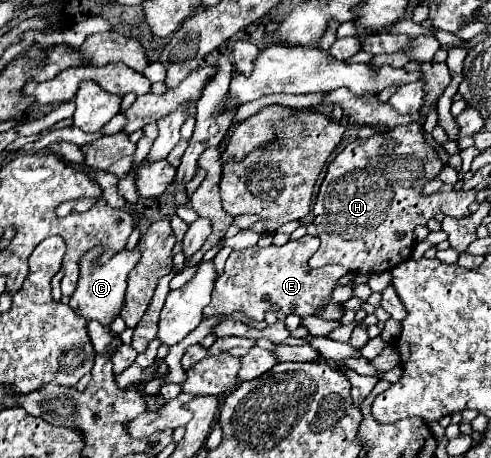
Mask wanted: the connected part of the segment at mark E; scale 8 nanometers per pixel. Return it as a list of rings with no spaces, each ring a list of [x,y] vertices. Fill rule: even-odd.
[[[305,234],[299,240],[289,240],[285,246],[269,246],[269,248],[245,248],[239,252],[231,252],[225,262],[225,272],[217,278],[213,288],[211,304],[203,310],[203,316],[215,314],[243,314],[249,320],[263,320],[263,314],[271,308],[271,304],[279,304],[283,314],[299,314],[309,316],[315,314],[317,308],[327,306],[331,300],[331,292],[337,286],[337,280],[345,276],[345,268],[309,268],[307,260],[311,252],[317,250],[319,238]]]

